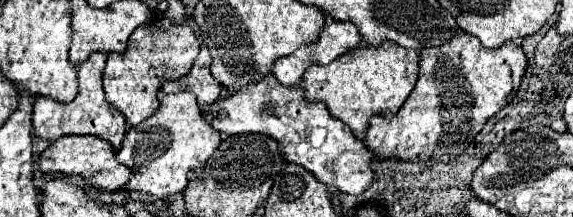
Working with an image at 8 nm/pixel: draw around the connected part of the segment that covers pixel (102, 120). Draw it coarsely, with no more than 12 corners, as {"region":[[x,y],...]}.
{"region":[[107,55],[79,69],[71,103],[37,97],[35,135],[91,133],[121,147],[125,117],[107,103]]}

